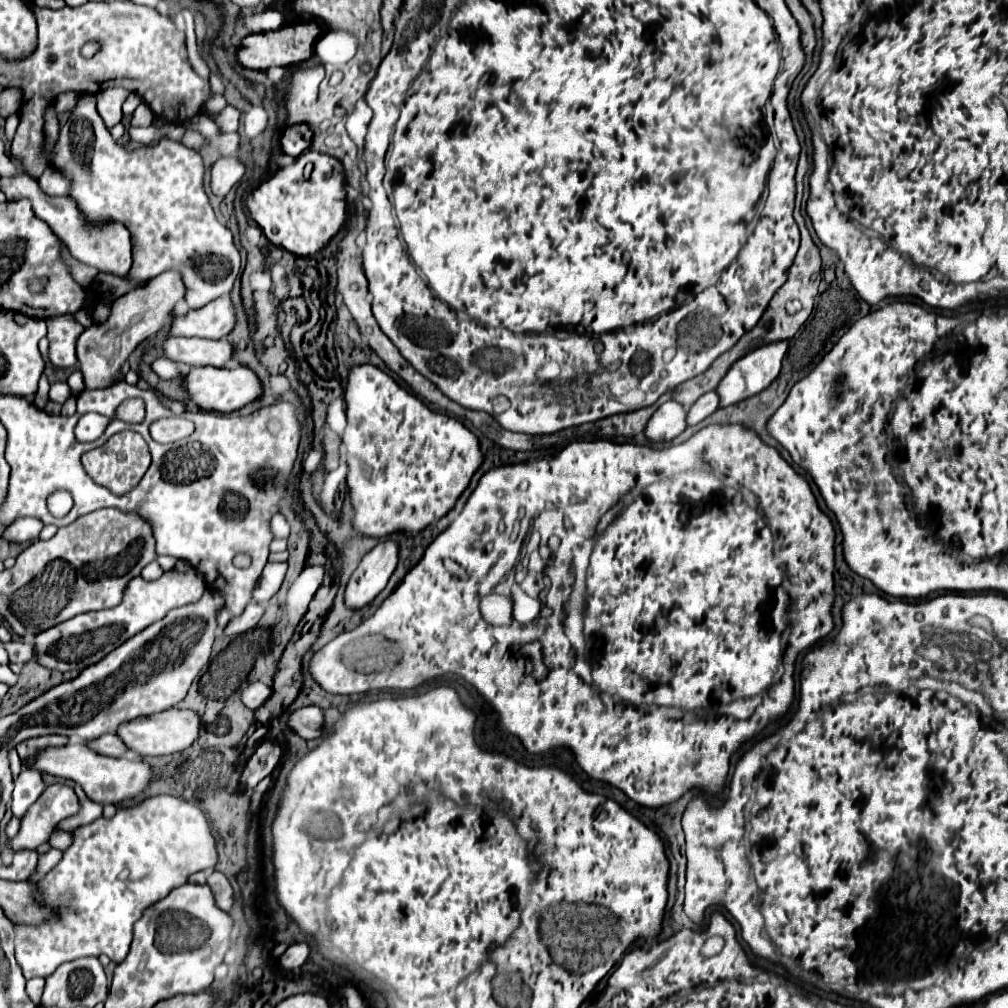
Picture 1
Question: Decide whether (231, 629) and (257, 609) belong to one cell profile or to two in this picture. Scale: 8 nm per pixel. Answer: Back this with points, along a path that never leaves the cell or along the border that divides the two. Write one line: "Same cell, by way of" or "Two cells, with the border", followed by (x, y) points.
Same cell, by way of (245, 621)

